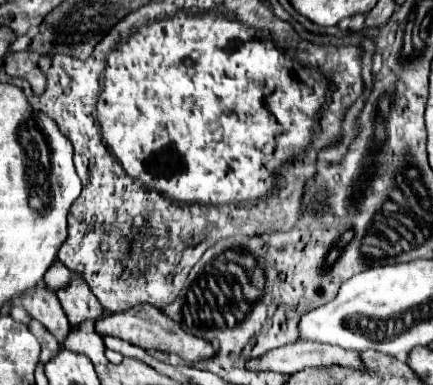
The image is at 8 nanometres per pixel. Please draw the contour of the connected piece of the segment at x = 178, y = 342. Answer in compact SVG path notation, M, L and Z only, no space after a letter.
M142 304L142 306L132 306L130 310L122 310L122 314L106 314L106 318L102 318L102 322L94 322L94 326L98 334L112 334L134 346L142 346L142 348L158 348L158 350L164 350L166 354L176 354L188 362L210 358L216 352L214 346L210 346L202 338L184 332L178 326L178 322L174 322L170 316L166 316L156 306Z

